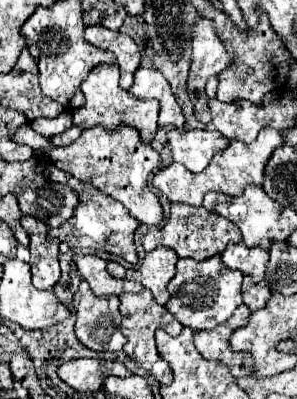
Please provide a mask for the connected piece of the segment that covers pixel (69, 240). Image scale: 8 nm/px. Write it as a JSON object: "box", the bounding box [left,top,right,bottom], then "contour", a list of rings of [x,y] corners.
{"box":[44,164,138,264],"contour":[[[54,164],[46,166],[44,172],[54,182],[60,182],[60,184],[70,186],[78,194],[78,200],[80,200],[78,206],[76,206],[76,210],[74,210],[74,214],[72,214],[72,218],[66,220],[62,226],[52,228],[48,232],[52,238],[58,238],[60,242],[68,244],[70,248],[94,248],[94,250],[100,248],[100,250],[106,250],[106,252],[112,252],[112,254],[124,258],[130,264],[136,264],[138,262],[136,248],[134,248],[134,240],[132,240],[134,230],[138,228],[138,222],[130,216],[130,212],[126,212],[124,204],[120,204],[112,196],[106,196],[104,192],[100,192],[92,184],[74,178],[72,174],[68,174],[64,170],[58,170]]]}

